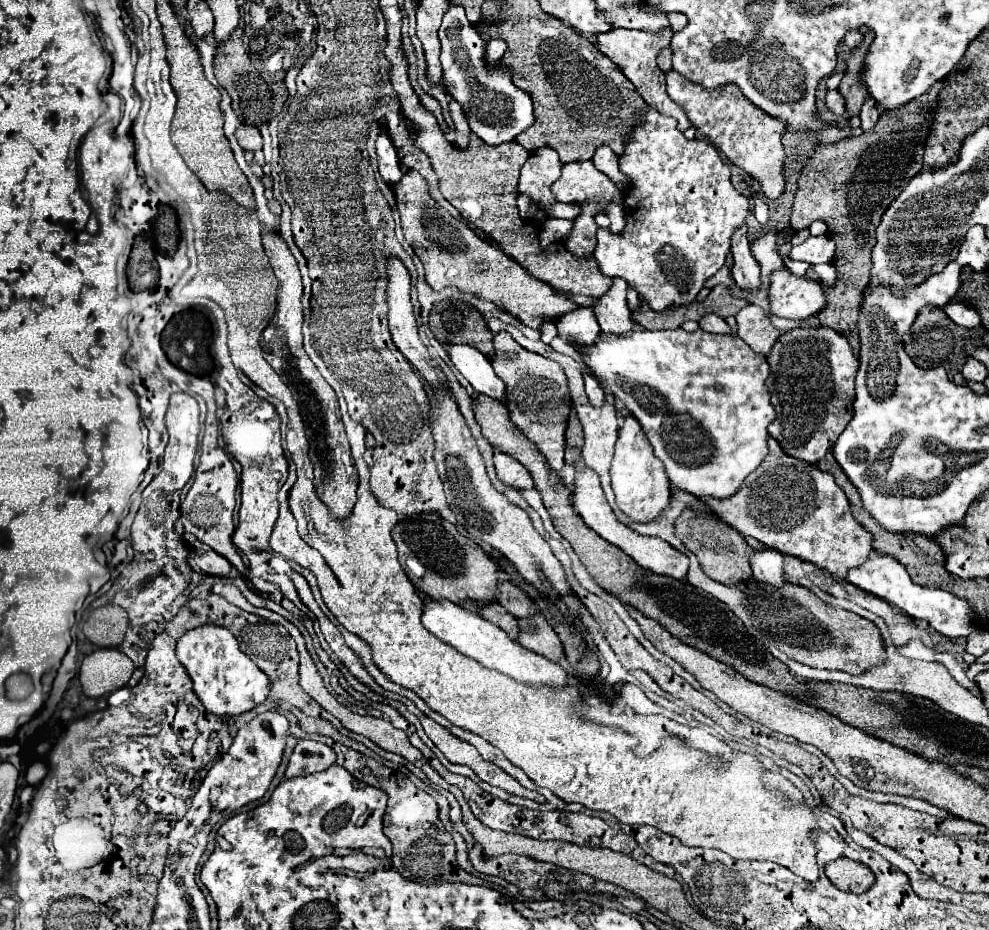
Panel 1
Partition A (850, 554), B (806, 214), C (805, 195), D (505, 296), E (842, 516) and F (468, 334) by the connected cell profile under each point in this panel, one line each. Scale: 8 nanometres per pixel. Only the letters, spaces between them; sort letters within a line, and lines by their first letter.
A E
B C
D
F

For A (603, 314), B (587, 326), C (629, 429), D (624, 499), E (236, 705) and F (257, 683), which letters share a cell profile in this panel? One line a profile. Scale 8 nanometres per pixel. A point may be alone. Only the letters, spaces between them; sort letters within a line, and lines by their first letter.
A
B
C D
E F

